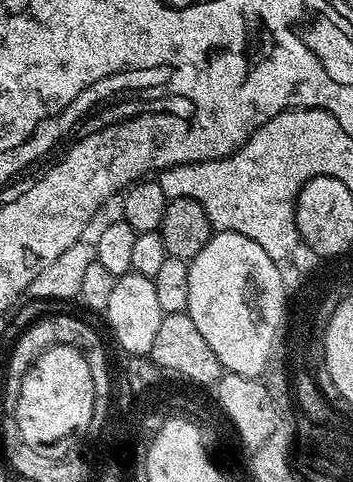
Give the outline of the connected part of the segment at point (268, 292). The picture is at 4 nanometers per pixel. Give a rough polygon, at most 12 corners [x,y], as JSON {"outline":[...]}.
{"outline":[[215,232],[187,315],[227,374],[263,368],[286,286],[260,247]]}

